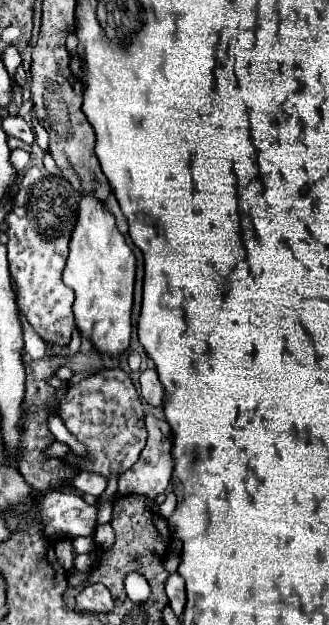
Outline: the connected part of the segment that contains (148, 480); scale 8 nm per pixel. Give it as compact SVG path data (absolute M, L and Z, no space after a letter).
M148 414L146 416L146 430L148 430L148 440L146 440L146 448L142 450L138 462L122 474L122 478L118 478L118 492L122 494L144 494L150 498L156 498L158 494L162 494L172 478L172 456L170 456L170 448L172 448L172 432L166 420L158 420L156 416Z

